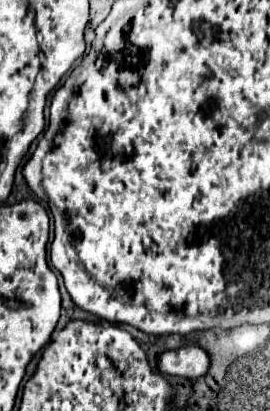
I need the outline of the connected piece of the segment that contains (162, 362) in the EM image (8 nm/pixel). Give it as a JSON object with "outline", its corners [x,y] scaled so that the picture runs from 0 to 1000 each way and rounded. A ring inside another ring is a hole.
{"outline":[[[670,842],[656,852],[619,852],[589,871],[589,900],[633,915],[670,915],[722,925],[767,910],[781,871],[744,842]]]}

